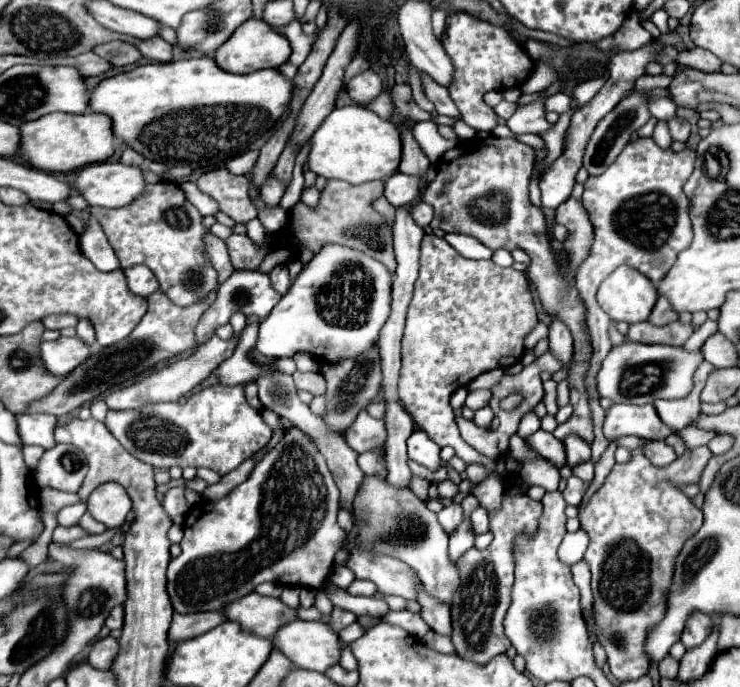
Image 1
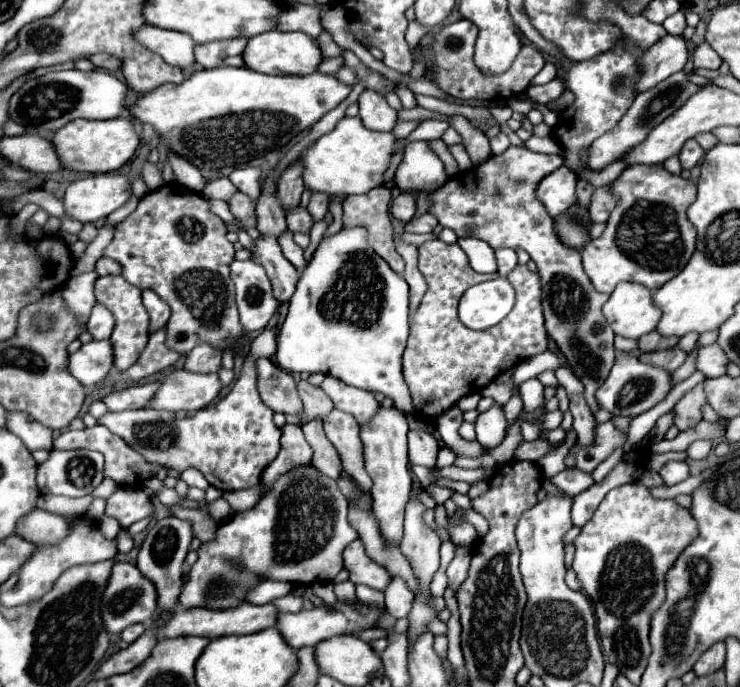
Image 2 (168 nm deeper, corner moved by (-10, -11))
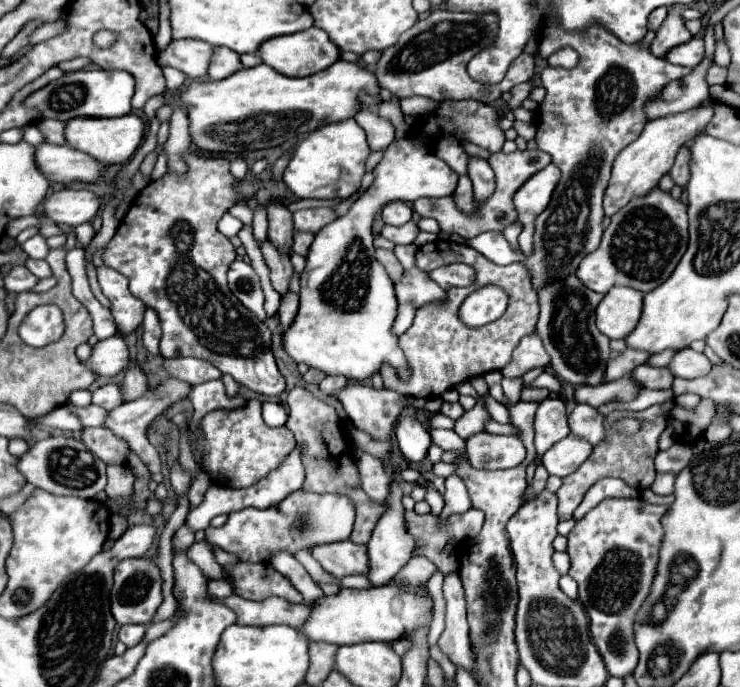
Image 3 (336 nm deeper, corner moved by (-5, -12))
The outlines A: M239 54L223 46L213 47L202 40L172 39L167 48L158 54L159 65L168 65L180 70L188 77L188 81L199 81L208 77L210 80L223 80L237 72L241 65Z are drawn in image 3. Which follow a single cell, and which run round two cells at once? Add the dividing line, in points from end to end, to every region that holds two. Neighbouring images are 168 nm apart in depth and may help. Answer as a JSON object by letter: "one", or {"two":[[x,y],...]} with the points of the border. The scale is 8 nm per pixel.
{"A":{"two":[[213,47],[212,56],[206,69],[207,76]]}}

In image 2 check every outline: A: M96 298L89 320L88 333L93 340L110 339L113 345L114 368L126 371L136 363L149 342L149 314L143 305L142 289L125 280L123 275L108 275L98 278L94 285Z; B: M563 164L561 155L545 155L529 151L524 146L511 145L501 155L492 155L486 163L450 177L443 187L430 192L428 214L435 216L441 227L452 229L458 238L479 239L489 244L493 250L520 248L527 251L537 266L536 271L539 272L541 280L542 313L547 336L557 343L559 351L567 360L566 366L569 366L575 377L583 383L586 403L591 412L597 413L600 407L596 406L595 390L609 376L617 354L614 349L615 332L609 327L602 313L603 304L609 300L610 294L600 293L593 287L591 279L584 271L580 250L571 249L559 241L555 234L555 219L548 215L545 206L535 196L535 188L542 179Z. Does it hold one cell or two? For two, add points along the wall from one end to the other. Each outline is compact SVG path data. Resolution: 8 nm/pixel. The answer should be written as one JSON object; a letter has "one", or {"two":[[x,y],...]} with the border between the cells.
{"A":{"two":[[96,302],[100,302],[114,318],[114,326],[110,338]]},"B":"one"}

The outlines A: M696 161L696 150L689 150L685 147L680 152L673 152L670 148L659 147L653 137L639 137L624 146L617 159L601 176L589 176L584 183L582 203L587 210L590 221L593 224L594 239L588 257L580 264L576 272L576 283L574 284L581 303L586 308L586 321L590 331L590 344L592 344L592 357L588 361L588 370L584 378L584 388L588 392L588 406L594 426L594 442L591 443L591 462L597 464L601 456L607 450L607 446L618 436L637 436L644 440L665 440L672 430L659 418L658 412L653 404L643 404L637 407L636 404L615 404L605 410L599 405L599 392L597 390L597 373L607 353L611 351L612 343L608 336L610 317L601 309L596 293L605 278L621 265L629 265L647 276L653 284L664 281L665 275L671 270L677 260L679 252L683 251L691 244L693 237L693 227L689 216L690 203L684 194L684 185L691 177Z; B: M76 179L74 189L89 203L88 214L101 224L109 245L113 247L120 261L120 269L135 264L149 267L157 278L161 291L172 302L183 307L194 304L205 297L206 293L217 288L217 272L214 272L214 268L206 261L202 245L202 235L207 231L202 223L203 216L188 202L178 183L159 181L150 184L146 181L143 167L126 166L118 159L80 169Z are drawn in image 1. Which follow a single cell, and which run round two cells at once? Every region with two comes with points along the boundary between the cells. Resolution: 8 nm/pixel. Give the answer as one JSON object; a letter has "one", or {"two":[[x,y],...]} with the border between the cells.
{"A":{"two":[[606,410],[602,431],[610,441]]},"B":{"two":[[148,183],[142,195],[122,207],[110,208],[100,205],[91,205],[89,207]]}}

